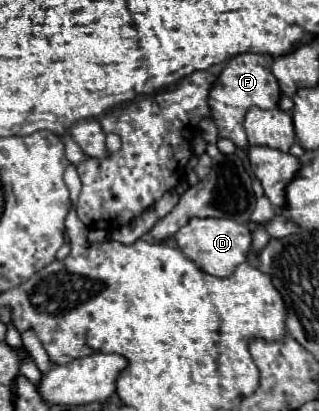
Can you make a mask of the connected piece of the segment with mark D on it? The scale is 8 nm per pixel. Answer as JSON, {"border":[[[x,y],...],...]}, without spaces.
{"border":[[[192,218],[184,228],[176,232],[178,248],[204,272],[212,276],[232,276],[236,266],[248,260],[252,248],[252,232],[246,224],[230,218]]]}

